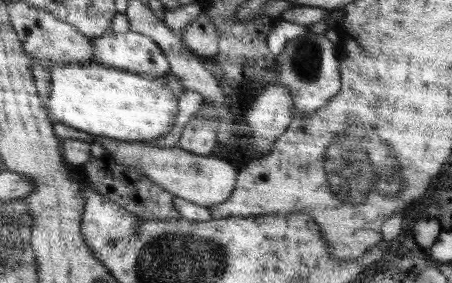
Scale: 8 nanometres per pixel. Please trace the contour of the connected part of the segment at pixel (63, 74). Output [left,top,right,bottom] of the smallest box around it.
[47,64,178,144]

